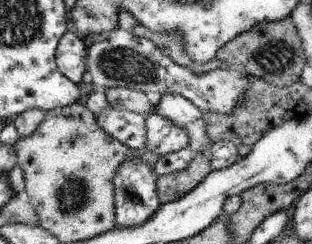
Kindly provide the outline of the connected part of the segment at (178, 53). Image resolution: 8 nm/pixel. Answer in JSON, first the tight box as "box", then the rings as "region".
{"box":[132,23,225,76],"region":[[[139,23],[133,28],[132,34],[150,39],[158,48],[162,50],[164,55],[170,56],[175,63],[188,67],[198,76],[204,75],[206,72],[211,72],[216,68],[225,67],[223,61],[220,61],[216,57],[204,64],[195,62],[185,52],[185,49],[183,48],[183,38],[179,32],[172,32],[171,34],[153,32]]]}

